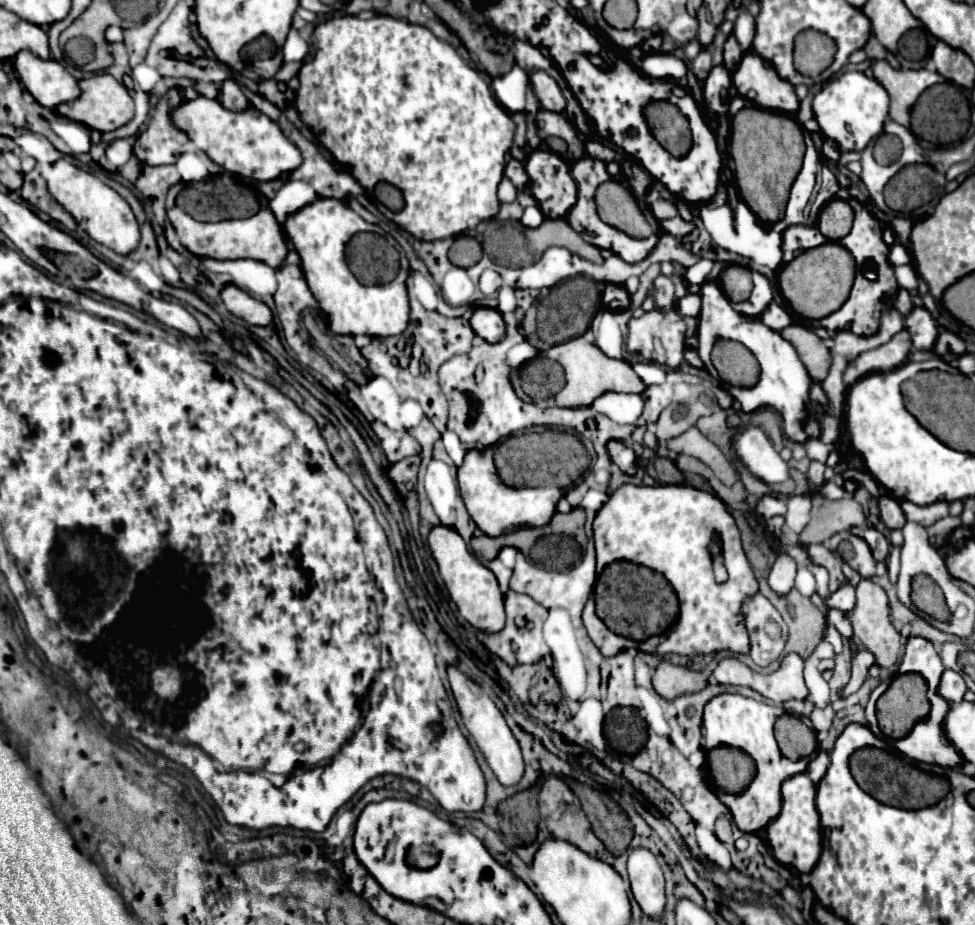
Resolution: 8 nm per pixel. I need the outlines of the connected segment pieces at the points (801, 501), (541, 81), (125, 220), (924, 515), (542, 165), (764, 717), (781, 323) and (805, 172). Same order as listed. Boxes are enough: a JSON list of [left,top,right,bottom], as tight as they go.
[[786,494,812,534],[528,70,564,112],[48,160,140,256],[902,502,948,526],[526,150,576,218],[702,694,808,832],[760,302,792,332],[774,140,838,232]]

